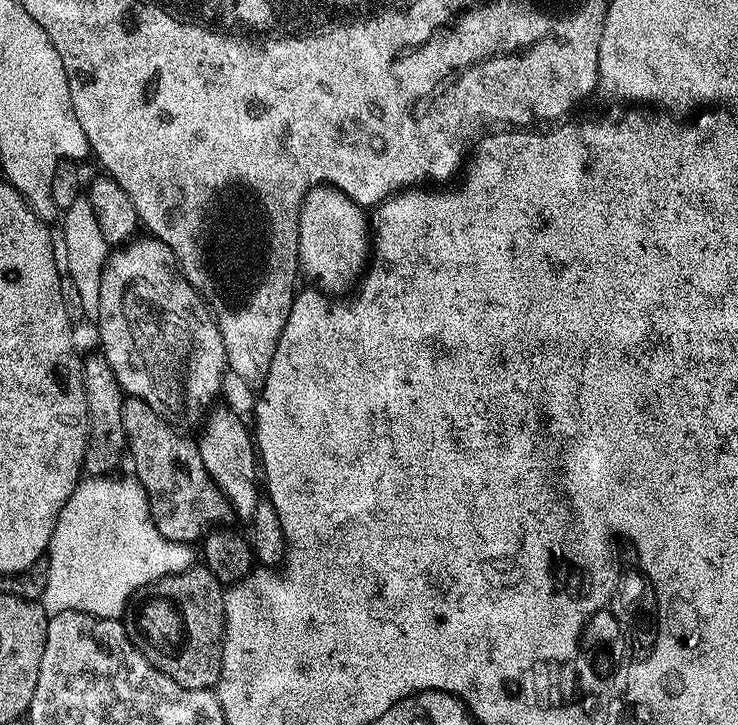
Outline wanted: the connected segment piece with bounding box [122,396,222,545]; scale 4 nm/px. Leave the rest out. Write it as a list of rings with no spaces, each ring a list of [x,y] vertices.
[[[137,396],[125,399],[122,406],[122,426],[127,455],[132,455],[131,471],[148,495],[148,507],[152,509],[152,520],[156,523],[156,528],[166,539],[179,544],[191,545],[192,540],[199,541],[217,523],[215,520],[220,516],[220,504],[222,505],[221,492],[203,465],[199,447],[193,442],[191,444],[186,437],[179,436],[175,432],[177,429],[165,417],[156,413],[149,404],[143,404]]]

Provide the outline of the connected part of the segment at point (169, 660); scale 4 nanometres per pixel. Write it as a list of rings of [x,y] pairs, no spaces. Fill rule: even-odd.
[[[205,566],[155,580],[132,597],[122,623],[130,642],[162,674],[183,688],[211,689],[220,679],[225,589]]]

